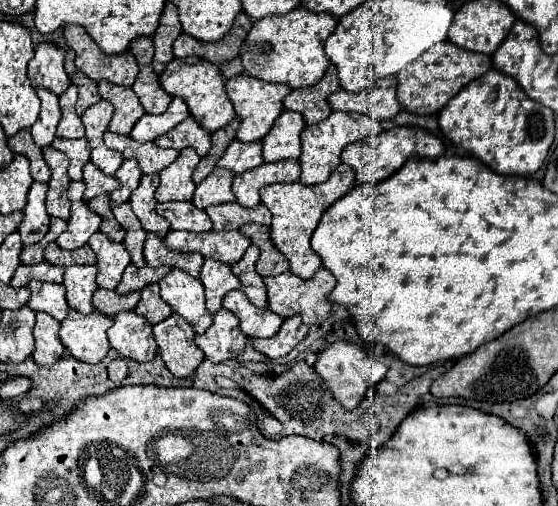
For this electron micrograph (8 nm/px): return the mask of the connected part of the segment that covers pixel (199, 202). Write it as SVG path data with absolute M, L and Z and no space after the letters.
M215 168L197 188L193 194L193 204L197 208L205 208L211 204L223 204L223 202L233 202L233 190L231 190L233 174L223 168Z

